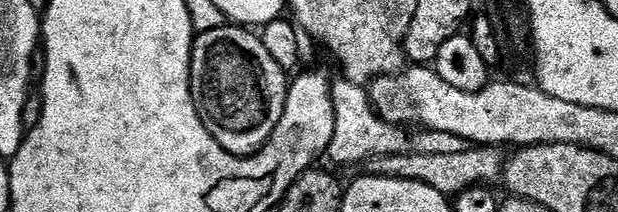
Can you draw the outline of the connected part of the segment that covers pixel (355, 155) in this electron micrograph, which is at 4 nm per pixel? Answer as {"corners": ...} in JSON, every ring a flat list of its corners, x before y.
{"corners":[[345,78,331,84,330,99,333,101,333,135,326,155,340,165,359,163,373,157,388,155,456,155,474,147,473,142,458,135,431,129,410,129,389,124,382,120,370,106,369,92,361,85,352,84]]}

